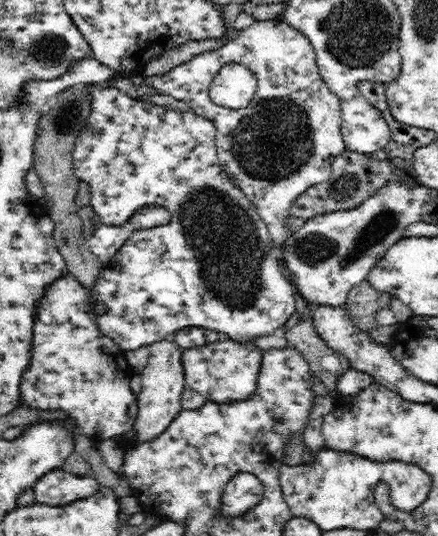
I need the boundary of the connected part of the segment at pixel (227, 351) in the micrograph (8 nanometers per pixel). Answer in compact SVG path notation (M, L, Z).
M225 338L204 347L184 350L187 387L198 391L208 402L214 404L234 404L251 400L257 388L264 354L264 350L254 345L242 347Z

